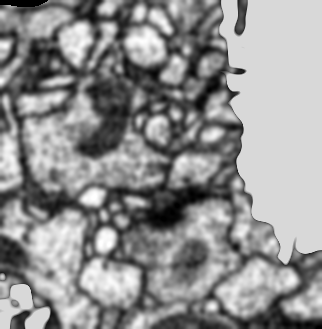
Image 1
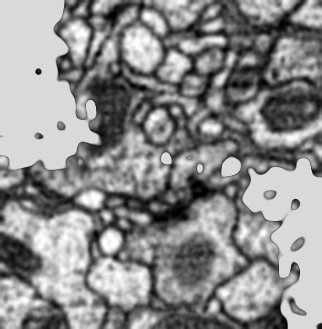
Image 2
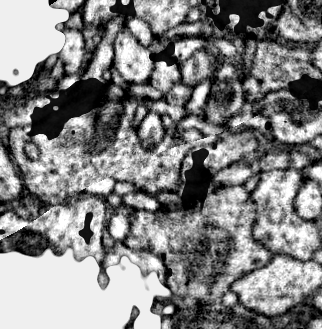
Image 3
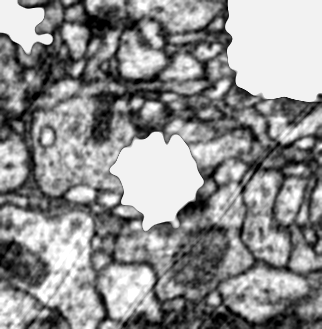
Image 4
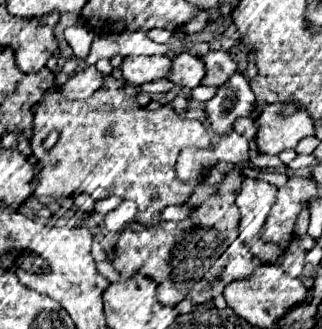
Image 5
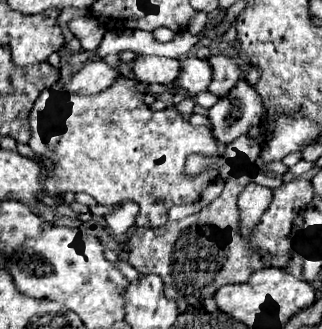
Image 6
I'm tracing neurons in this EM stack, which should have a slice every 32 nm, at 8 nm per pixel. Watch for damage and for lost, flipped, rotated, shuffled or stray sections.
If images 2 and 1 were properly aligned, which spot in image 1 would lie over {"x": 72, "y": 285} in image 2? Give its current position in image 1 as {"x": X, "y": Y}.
{"x": 66, "y": 286}

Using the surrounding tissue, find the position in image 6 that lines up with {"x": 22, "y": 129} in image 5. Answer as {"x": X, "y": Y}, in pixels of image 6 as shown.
{"x": 16, "y": 129}

